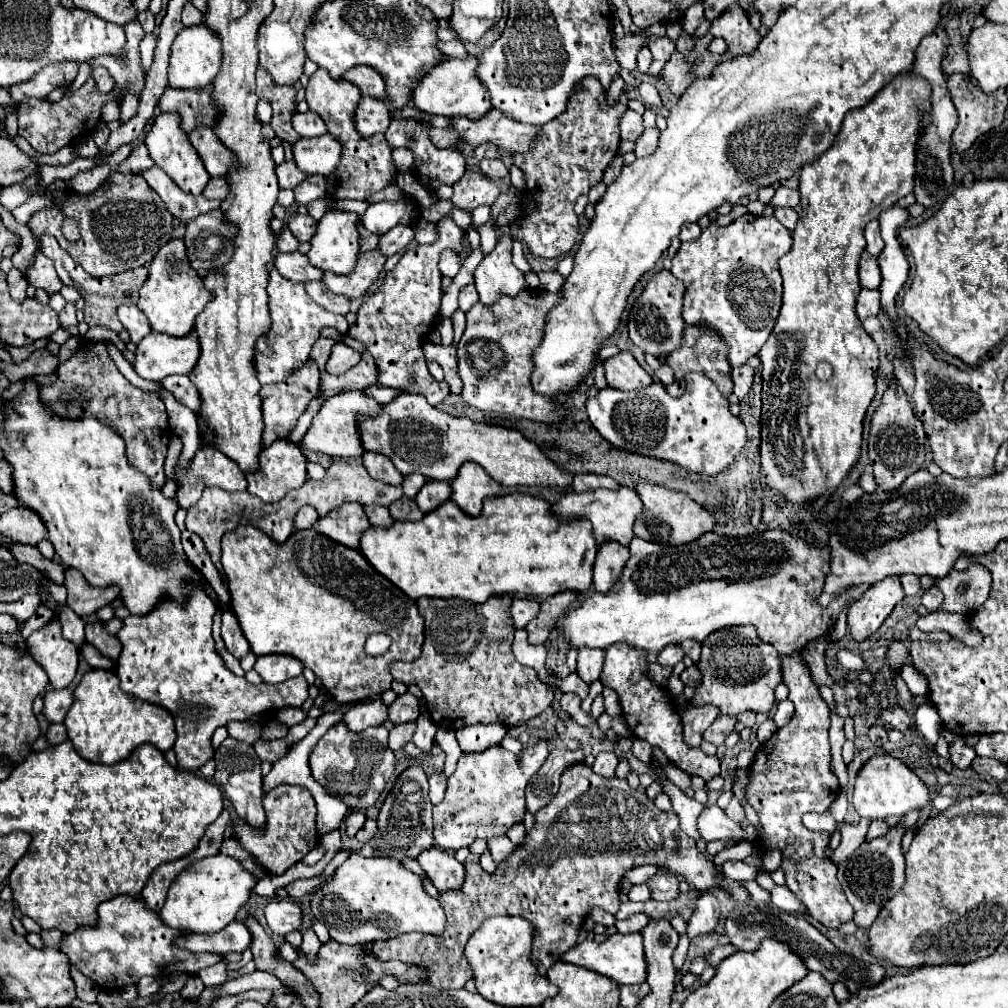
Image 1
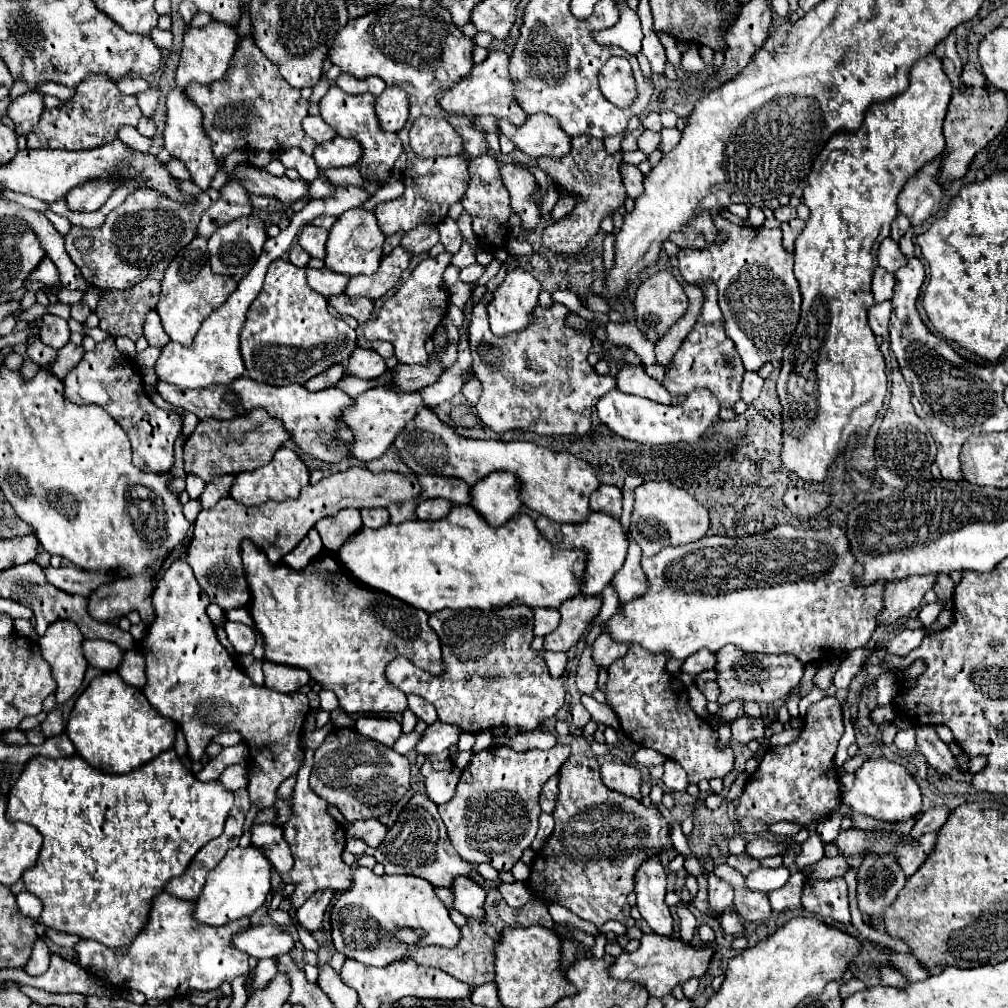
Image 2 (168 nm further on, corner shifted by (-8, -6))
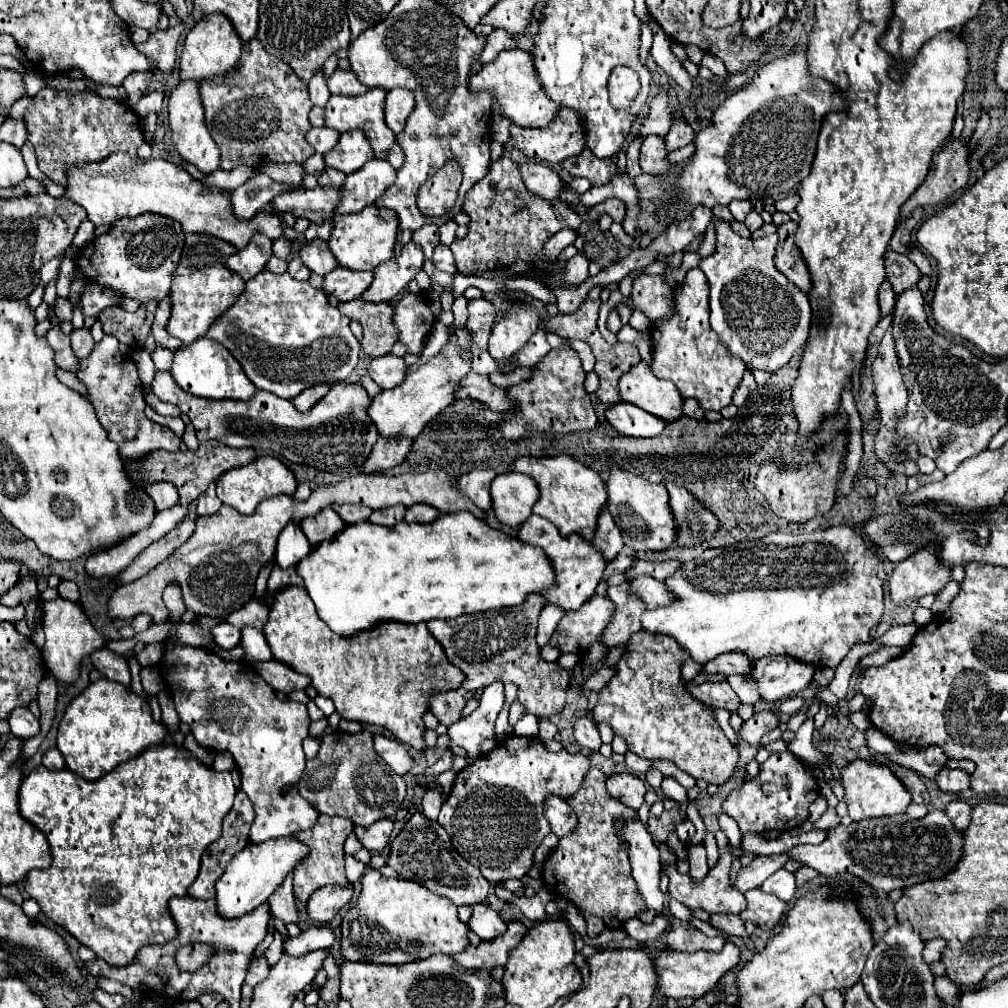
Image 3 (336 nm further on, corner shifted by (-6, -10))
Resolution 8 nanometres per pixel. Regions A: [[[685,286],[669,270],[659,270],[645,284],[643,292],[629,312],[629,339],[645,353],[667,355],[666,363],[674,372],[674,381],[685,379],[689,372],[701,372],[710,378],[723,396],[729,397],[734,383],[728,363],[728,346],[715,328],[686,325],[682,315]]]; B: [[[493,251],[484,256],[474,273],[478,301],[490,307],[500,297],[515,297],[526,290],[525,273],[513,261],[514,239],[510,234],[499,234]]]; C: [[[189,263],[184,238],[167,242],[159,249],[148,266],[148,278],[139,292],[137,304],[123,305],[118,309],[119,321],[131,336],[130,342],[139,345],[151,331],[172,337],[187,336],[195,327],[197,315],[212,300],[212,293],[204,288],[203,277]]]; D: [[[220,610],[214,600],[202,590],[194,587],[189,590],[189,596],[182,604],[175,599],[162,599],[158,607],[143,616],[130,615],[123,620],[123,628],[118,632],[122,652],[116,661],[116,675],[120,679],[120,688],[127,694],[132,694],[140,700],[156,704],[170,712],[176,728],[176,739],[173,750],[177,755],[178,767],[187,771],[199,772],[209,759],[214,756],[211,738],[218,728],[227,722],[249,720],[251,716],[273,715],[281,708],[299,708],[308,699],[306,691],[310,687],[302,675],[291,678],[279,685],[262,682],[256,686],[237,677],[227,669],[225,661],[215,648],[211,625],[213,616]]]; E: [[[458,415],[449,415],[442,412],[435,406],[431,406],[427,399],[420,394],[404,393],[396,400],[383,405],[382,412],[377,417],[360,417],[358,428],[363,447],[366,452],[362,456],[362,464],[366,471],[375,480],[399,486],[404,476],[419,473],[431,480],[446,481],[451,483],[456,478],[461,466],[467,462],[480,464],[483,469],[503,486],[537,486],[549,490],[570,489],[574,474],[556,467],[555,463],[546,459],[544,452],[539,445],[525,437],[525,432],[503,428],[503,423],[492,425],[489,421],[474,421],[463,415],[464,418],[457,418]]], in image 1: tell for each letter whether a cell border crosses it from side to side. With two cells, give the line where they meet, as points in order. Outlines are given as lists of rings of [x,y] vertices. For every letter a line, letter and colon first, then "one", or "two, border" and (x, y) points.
A: two, border (686, 325), (682, 329), (680, 344), (667, 355)
B: one
C: two, border (135, 305), (144, 313), (152, 330)
D: one
E: two, border (366, 451), (376, 451), (385, 455), (404, 475)

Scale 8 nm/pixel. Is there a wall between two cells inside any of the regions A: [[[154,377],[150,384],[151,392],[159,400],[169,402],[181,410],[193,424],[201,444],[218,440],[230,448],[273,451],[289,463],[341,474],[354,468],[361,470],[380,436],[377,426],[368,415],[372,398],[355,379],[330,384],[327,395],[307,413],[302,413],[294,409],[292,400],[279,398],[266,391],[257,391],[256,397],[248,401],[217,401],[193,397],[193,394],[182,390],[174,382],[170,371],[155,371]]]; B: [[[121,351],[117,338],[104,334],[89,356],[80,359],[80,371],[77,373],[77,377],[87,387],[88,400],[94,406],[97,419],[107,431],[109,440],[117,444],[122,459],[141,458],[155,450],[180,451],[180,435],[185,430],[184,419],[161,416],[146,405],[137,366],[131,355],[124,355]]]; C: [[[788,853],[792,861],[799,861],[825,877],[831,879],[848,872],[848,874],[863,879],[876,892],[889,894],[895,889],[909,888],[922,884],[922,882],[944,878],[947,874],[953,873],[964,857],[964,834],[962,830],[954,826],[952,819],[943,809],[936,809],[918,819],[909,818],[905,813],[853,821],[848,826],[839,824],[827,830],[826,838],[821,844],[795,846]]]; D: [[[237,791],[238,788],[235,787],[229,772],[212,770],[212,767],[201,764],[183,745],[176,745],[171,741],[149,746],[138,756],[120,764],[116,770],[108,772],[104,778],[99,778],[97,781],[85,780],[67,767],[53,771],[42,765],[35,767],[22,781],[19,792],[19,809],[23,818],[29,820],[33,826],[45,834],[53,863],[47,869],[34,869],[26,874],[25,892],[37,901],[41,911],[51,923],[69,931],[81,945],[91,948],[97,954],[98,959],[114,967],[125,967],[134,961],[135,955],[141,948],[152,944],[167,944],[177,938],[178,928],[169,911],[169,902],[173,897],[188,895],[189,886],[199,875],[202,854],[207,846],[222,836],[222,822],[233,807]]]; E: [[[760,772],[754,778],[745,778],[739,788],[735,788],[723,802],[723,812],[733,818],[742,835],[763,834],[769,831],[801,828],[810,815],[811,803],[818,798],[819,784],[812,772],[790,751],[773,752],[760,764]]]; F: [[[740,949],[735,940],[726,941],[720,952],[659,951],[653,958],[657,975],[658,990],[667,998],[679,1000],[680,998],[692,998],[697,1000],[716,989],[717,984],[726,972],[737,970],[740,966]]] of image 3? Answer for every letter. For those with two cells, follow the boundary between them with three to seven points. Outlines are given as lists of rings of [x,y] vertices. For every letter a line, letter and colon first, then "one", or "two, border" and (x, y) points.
A: one
B: two, border (147, 406), (143, 413), (148, 419), (165, 425), (179, 436)
C: one
D: one
E: one
F: one

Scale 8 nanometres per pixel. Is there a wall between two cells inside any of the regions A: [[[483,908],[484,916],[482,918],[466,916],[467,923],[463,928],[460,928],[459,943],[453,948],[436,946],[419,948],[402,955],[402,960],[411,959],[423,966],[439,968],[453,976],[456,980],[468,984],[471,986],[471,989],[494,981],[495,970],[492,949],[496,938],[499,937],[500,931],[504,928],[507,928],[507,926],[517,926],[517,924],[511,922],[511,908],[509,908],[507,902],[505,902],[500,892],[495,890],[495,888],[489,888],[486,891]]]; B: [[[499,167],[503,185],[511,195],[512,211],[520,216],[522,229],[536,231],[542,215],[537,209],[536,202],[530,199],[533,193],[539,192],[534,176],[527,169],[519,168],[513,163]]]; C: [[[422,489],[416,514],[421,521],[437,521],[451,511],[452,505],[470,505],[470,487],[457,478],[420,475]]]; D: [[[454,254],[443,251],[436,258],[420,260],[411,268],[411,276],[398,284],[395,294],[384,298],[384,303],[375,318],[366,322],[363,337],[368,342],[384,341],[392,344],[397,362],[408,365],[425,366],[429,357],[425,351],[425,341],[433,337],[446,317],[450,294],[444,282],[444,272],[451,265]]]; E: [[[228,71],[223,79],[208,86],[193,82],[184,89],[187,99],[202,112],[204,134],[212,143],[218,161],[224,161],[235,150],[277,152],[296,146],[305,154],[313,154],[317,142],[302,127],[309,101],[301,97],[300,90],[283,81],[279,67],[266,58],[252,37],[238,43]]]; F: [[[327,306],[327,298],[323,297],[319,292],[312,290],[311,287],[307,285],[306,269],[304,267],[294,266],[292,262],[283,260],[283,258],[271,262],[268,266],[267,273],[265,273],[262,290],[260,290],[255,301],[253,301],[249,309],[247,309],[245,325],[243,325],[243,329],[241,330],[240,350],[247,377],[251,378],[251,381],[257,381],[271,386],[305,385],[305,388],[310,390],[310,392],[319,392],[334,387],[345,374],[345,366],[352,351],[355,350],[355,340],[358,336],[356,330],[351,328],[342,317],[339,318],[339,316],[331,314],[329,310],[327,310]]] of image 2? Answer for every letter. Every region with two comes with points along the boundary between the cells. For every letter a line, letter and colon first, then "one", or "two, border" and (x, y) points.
A: one
B: one
C: two, border (418, 501), (423, 498), (444, 497), (452, 504)
D: one
E: one
F: two, border (344, 366), (340, 363), (334, 363), (322, 369), (303, 384)

